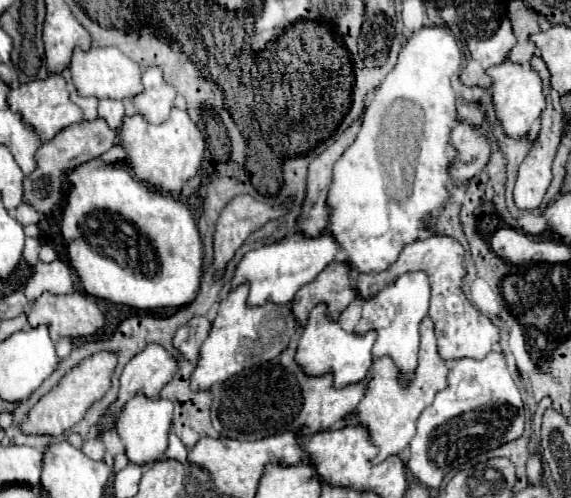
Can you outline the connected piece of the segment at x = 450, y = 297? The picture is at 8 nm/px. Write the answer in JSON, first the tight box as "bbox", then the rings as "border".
{"bbox":[355,235,499,361],"border":[[[433,235],[427,239],[419,239],[411,245],[407,245],[399,259],[387,267],[381,273],[369,275],[369,273],[359,273],[355,279],[359,297],[367,299],[379,293],[385,285],[391,285],[401,273],[409,271],[425,271],[431,281],[431,307],[429,307],[429,317],[435,323],[435,335],[437,335],[437,345],[439,345],[439,355],[447,361],[461,359],[461,357],[471,357],[471,359],[483,359],[499,341],[499,327],[483,315],[479,309],[475,309],[469,299],[463,293],[463,277],[465,277],[465,249],[457,239],[451,239],[447,235]]]}

